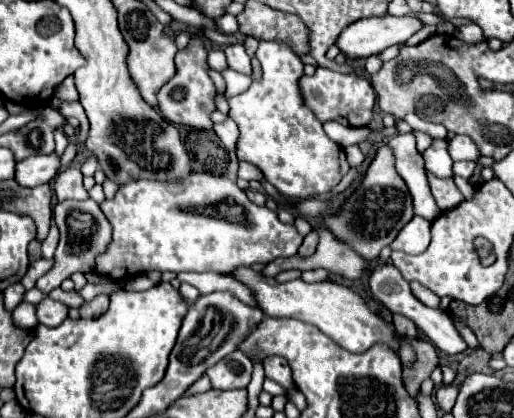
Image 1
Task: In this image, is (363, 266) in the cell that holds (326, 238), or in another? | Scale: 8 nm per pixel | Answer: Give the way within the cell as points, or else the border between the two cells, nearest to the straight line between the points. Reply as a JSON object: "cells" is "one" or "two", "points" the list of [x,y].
{"cells":"one","points":[[340,260]]}

